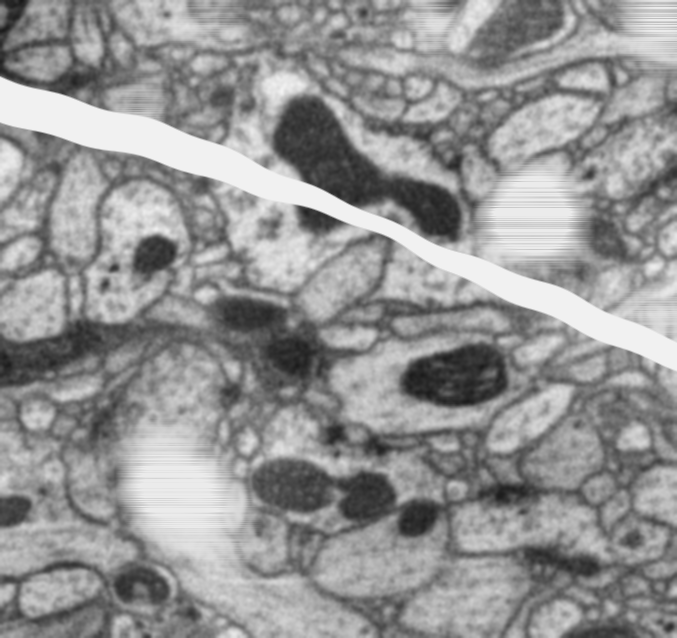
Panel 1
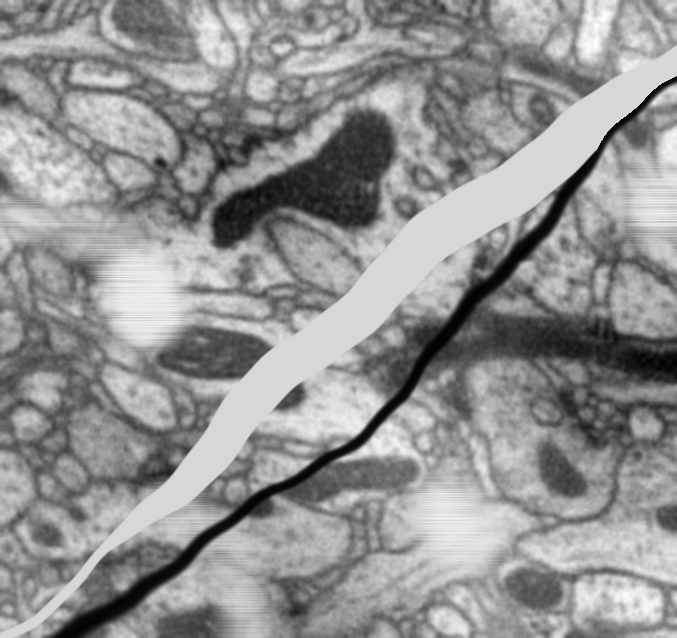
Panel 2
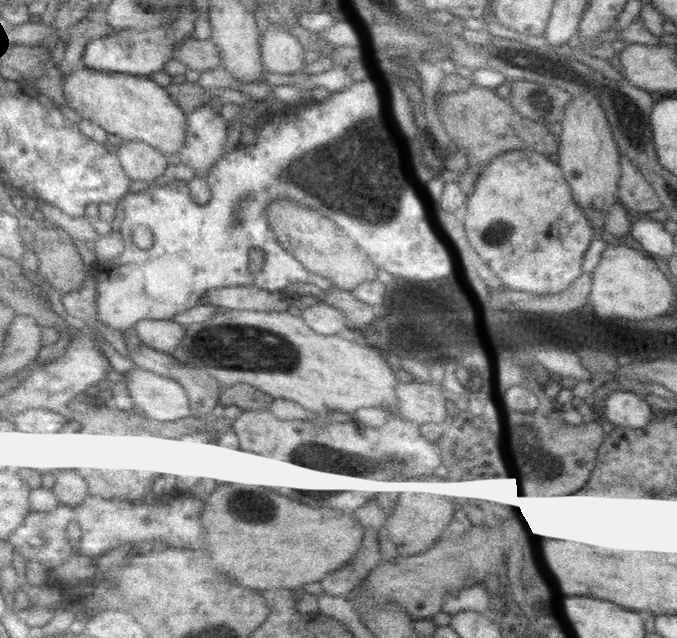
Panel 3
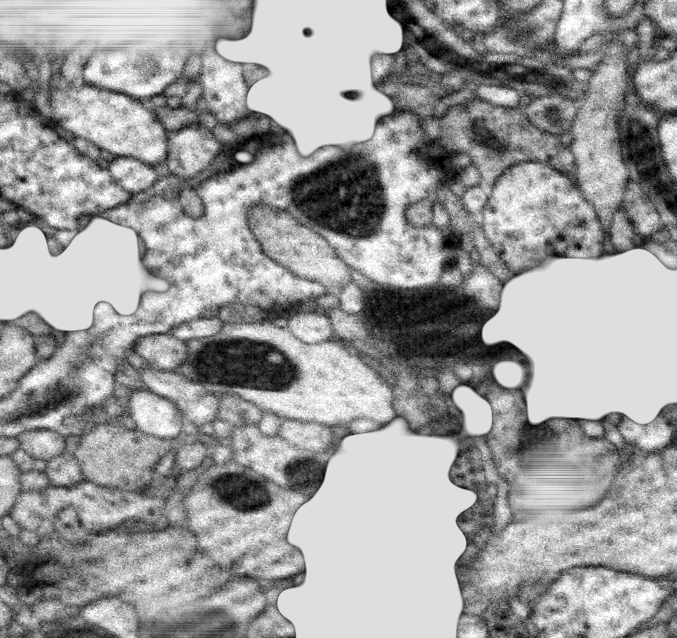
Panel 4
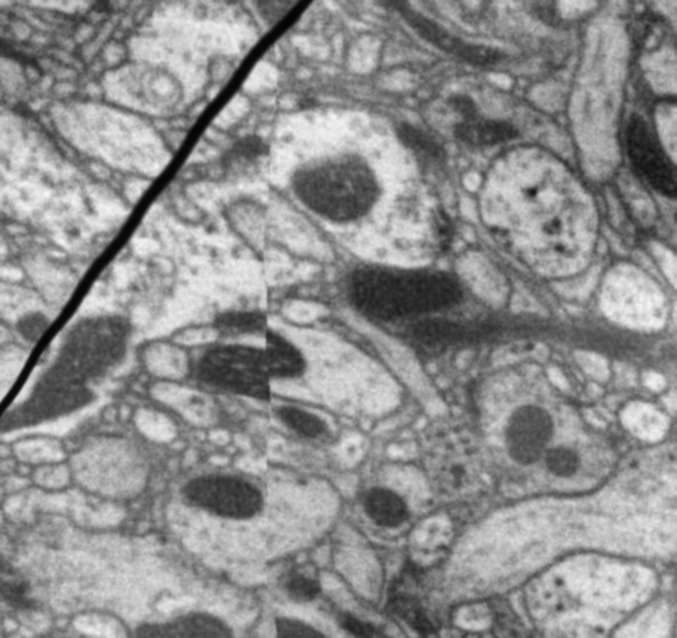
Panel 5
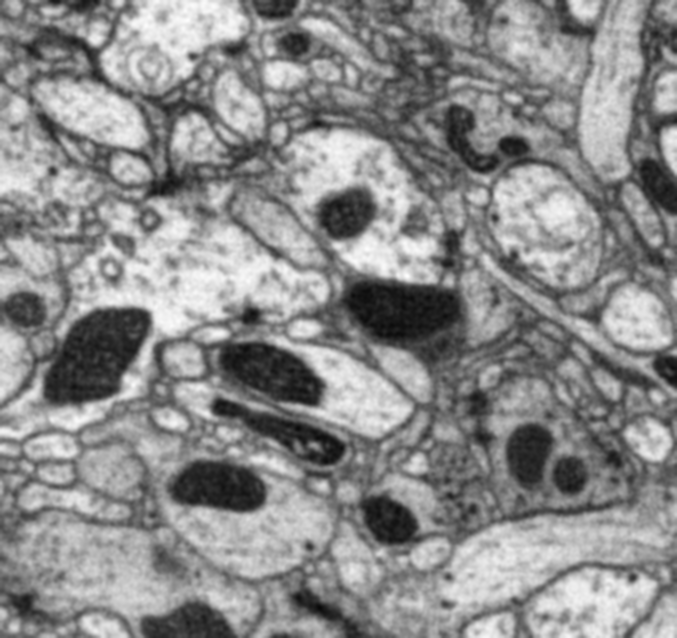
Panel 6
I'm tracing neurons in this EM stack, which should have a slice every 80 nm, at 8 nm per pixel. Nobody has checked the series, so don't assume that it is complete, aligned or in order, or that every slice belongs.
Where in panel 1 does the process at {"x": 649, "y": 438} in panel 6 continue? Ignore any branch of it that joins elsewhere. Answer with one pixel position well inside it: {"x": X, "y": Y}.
{"x": 37, "y": 415}

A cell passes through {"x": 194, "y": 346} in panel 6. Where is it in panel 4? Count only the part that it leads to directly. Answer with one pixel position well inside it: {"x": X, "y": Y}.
{"x": 167, "y": 352}

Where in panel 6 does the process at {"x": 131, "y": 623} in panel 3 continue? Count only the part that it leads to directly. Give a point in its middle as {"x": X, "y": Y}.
{"x": 112, "y": 630}

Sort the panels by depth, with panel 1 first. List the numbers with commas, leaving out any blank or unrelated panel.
1, 2, 3, 4, 5, 6

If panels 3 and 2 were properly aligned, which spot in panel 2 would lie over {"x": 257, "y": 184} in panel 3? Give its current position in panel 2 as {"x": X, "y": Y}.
{"x": 248, "y": 199}

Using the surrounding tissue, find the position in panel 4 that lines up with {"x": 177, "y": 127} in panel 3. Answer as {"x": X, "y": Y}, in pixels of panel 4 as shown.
{"x": 168, "y": 147}

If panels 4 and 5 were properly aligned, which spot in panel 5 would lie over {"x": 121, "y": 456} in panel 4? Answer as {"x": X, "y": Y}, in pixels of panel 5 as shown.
{"x": 114, "y": 461}

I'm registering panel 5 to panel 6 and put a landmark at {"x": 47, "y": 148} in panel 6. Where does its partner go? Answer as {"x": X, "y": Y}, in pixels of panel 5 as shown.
{"x": 59, "y": 169}

